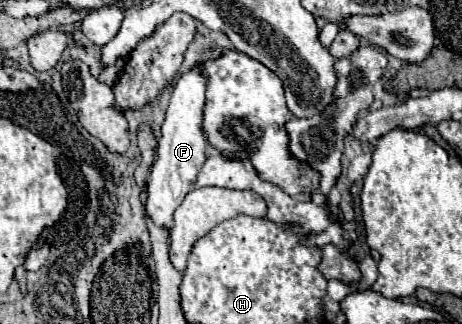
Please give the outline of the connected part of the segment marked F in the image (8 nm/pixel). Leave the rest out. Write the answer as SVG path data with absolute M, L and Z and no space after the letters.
M194 66L174 86L170 106L166 110L166 120L162 124L160 142L158 142L158 158L148 176L148 202L146 214L158 226L170 228L174 224L174 212L182 204L184 196L194 188L196 176L206 162L206 138L202 138L202 102L206 102L206 78L202 78L202 70Z

